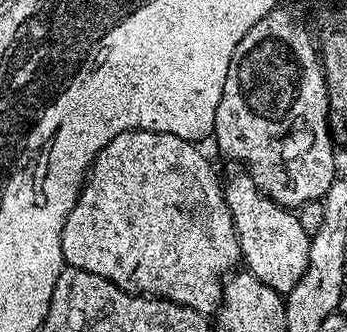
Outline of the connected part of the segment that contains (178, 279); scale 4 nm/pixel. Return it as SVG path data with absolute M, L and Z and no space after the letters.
M129 130L113 138L107 146L103 146L98 157L93 159L92 169L83 185L82 193L78 195L78 202L66 217L66 223L62 229L62 257L65 265L87 270L96 276L104 276L112 284L116 284L130 294L164 298L168 302L175 302L178 306L192 308L203 316L213 315L223 301L222 270L232 269L237 262L239 265L243 255L238 232L234 227L234 217L230 214L230 205L226 202L223 183L221 181L218 183L218 174L214 171L213 164L198 149L195 143L180 140L180 136L151 130Z

